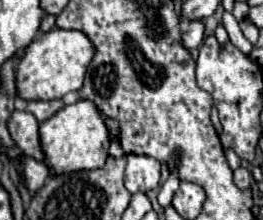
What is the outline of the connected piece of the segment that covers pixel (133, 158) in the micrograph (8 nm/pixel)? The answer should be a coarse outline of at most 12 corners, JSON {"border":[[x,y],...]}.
{"border":[[129,154],[125,188],[151,192],[159,188],[161,162]]}

